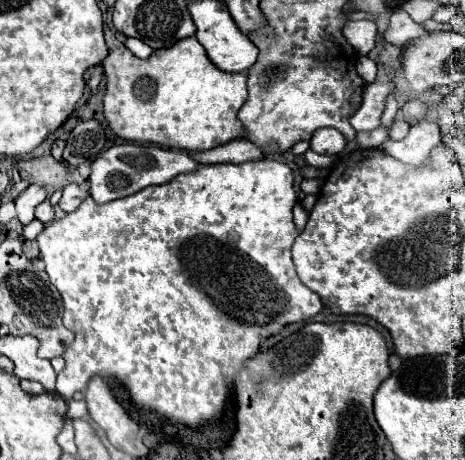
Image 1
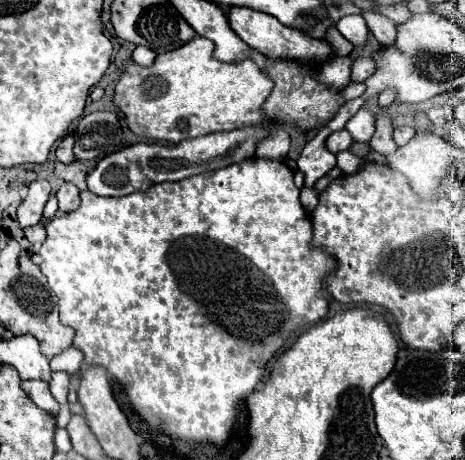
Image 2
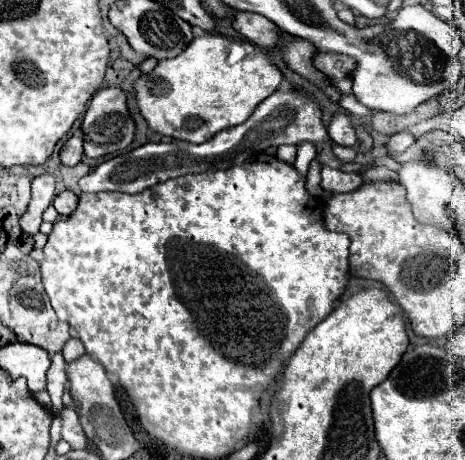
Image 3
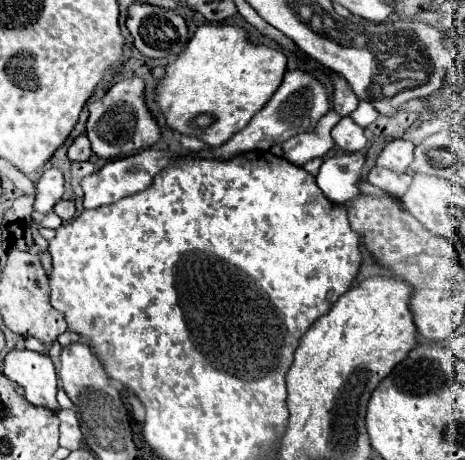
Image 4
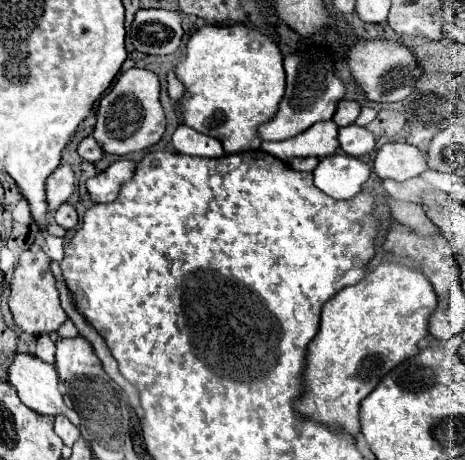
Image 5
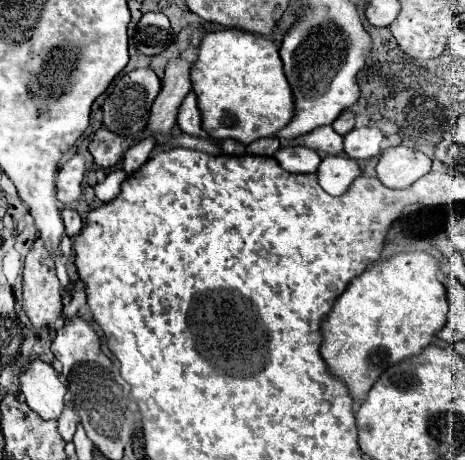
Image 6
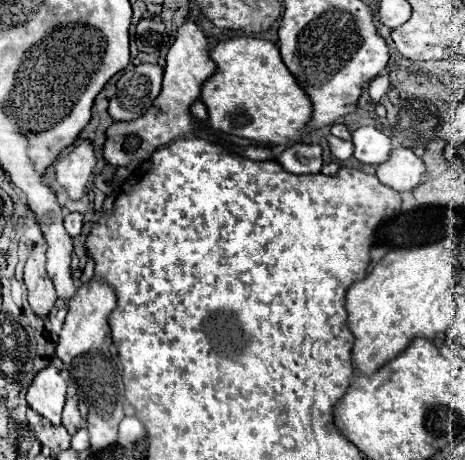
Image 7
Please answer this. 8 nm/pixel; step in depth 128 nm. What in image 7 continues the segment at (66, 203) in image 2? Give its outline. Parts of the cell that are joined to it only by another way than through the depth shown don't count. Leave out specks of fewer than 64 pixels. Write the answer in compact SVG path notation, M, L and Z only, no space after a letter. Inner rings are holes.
M68 212L66 218L64 218L64 226L66 226L66 230L68 230L70 236L78 236L80 230L82 230L82 214Z

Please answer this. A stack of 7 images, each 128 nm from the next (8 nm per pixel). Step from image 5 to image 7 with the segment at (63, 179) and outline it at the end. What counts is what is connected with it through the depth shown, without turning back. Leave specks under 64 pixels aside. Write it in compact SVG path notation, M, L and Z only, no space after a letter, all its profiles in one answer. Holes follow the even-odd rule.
M88 140L78 144L56 164L56 182L66 190L70 200L80 200L96 166L96 154Z

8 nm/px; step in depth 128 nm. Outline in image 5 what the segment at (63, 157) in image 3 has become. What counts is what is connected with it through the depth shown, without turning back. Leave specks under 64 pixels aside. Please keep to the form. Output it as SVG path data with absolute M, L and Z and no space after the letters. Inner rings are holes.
M92 136L84 138L84 140L78 144L78 150L76 150L76 152L78 152L80 158L84 158L86 162L98 162L98 160L102 158L102 150L100 150L100 146L96 144L96 140L94 140Z

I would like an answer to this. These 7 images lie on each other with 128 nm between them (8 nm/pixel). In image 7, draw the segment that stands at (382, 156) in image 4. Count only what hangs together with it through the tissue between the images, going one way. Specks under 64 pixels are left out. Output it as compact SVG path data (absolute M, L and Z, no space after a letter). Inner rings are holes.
M394 148L390 158L378 166L376 176L384 186L406 192L414 190L420 184L424 172L426 164L410 148Z

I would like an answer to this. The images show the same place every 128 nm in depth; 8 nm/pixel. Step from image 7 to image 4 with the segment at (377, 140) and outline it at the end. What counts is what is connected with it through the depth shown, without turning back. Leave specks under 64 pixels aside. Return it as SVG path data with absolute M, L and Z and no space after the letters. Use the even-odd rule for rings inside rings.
M344 116L332 128L332 138L334 138L336 146L346 152L358 152L358 150L366 148L366 142L368 142L364 136L364 130L350 116Z

